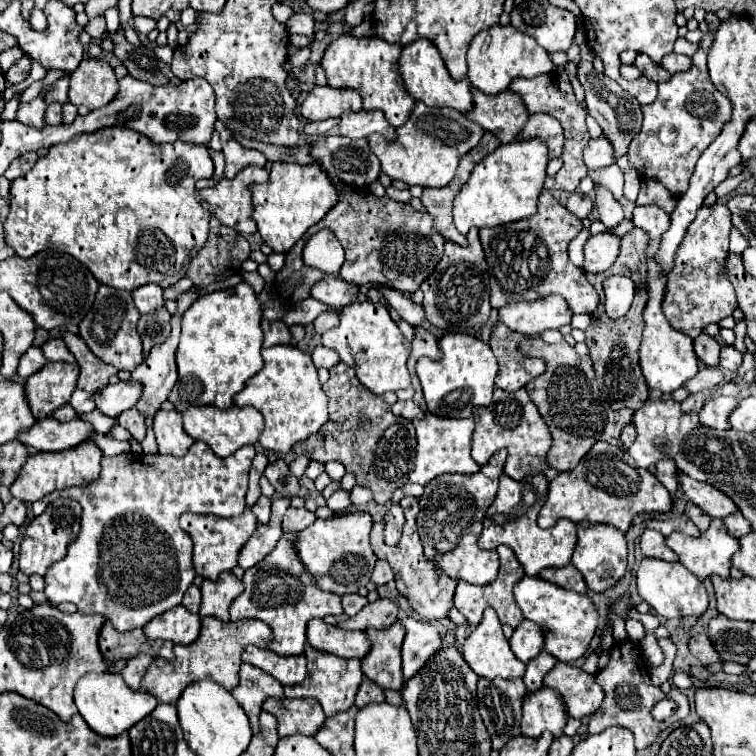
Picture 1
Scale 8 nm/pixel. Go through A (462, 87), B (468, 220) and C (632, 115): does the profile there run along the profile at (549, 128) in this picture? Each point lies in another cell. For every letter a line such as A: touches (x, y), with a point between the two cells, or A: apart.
A: apart
B: touches (540, 140)
C: apart

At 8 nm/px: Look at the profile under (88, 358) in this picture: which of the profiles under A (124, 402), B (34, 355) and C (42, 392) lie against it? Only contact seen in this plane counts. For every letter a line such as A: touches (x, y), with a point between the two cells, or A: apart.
A: touches (100, 389)
B: apart
C: touches (78, 375)

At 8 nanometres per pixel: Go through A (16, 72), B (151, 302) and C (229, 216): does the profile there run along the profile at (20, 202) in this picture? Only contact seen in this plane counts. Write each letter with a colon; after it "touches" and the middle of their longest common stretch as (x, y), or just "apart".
A: apart
B: touches (147, 284)
C: touches (205, 205)

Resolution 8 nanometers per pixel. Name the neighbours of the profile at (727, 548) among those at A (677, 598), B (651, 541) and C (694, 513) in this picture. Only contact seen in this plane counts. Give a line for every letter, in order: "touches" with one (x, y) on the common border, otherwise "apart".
A: touches (689, 570)
B: touches (670, 548)
C: touches (708, 526)

